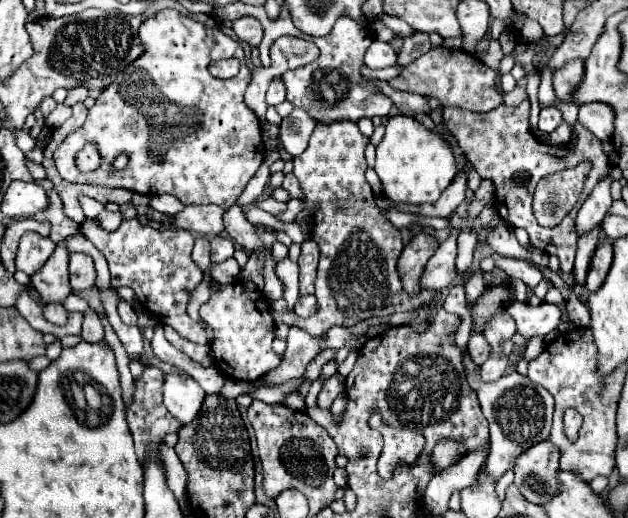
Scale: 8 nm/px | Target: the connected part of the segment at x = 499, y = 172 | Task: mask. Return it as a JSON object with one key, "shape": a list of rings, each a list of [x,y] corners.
{"shape":[[[525,99],[519,107],[499,105],[497,109],[489,111],[489,113],[473,113],[467,109],[449,109],[449,131],[457,139],[459,147],[467,155],[467,159],[473,163],[475,171],[483,179],[491,179],[495,183],[495,209],[501,215],[501,219],[505,219],[513,227],[523,227],[529,233],[529,239],[537,249],[557,255],[561,261],[561,271],[571,273],[573,261],[575,261],[575,229],[573,229],[575,211],[569,213],[565,217],[565,221],[561,221],[561,225],[557,225],[553,229],[541,227],[537,223],[537,219],[533,215],[533,207],[531,207],[535,185],[541,177],[555,173],[555,171],[563,171],[567,167],[573,167],[581,159],[589,159],[593,163],[587,183],[591,183],[595,179],[599,181],[603,175],[607,175],[611,171],[611,165],[601,147],[601,141],[595,139],[595,135],[591,135],[591,131],[587,131],[581,123],[575,125],[575,137],[571,143],[567,143],[567,147],[539,143],[529,125],[529,109],[531,109],[529,99]]]}

